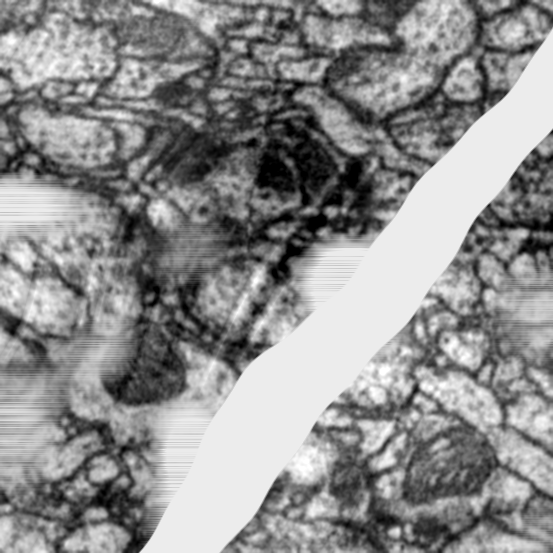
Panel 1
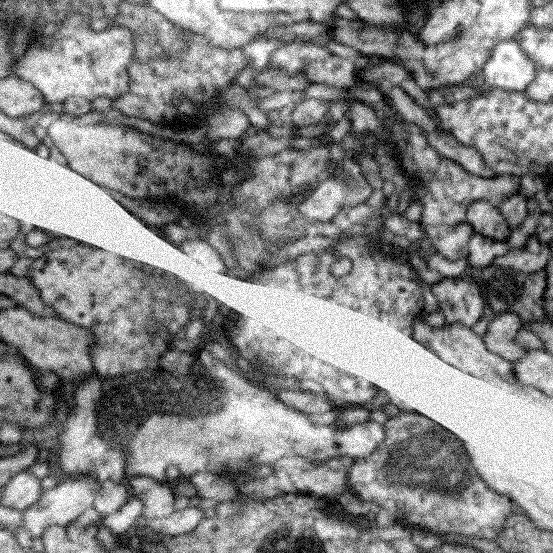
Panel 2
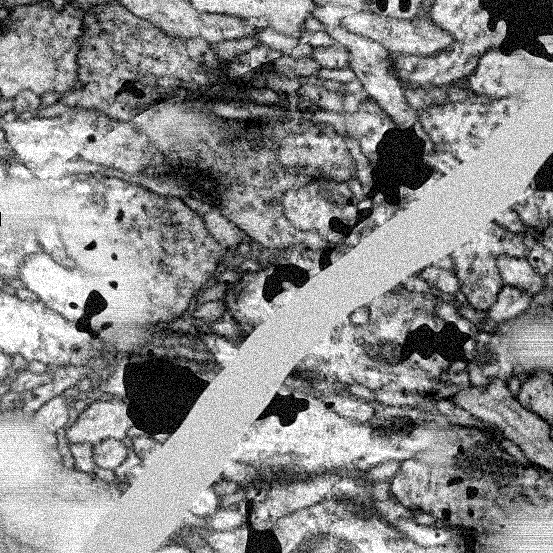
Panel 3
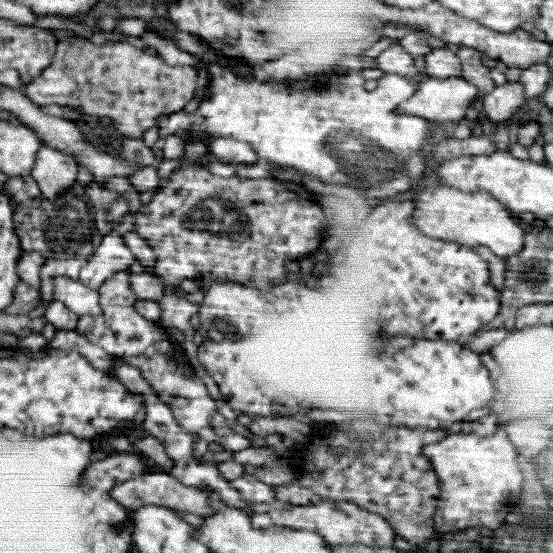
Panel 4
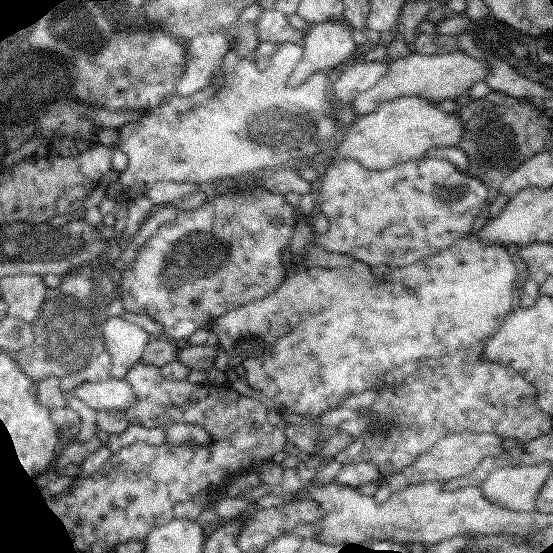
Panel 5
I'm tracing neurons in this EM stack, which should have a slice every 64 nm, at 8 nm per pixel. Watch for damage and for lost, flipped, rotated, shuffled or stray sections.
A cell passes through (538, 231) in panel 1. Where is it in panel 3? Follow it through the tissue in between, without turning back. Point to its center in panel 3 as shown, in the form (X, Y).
(552, 236)

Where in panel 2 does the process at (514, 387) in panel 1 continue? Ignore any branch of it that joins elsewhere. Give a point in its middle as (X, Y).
(525, 339)

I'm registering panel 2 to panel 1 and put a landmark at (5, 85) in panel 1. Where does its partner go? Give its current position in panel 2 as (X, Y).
(29, 95)

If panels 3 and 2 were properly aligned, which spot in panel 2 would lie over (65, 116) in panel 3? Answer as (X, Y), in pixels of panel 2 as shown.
(111, 126)

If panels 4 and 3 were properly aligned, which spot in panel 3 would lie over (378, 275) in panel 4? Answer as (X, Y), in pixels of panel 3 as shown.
(181, 250)

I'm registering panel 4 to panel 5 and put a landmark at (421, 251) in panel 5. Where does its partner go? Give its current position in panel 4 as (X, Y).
(414, 327)

